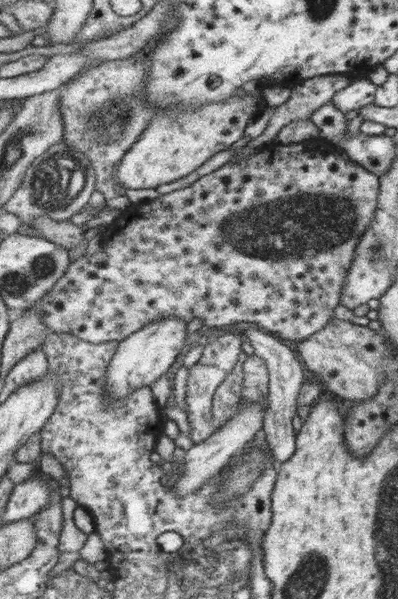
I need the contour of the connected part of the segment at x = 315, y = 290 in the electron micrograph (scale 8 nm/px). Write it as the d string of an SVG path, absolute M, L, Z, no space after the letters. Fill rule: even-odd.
M310 140L301 143L296 143L296 145L276 145L276 149L265 149L262 152L249 157L248 159L243 159L242 161L237 161L234 159L228 162L224 167L217 169L206 175L193 183L190 187L186 189L179 189L178 191L162 194L152 201L144 201L139 206L135 215L132 215L132 219L124 221L124 227L120 225L114 225L114 229L108 231L108 243L104 243L104 251L98 251L94 254L81 256L80 258L74 260L71 266L67 269L64 277L60 278L60 281L53 287L51 293L45 295L40 299L34 308L38 308L43 311L43 320L45 324L50 327L51 331L56 331L58 333L73 333L77 335L80 339L89 341L89 343L108 343L111 341L121 342L126 339L129 335L135 334L140 328L147 326L150 322L158 319L160 316L173 315L182 319L185 319L187 323L192 321L192 319L202 318L206 327L220 327L220 325L232 325L232 323L240 323L245 321L247 323L252 323L264 327L267 331L276 333L283 339L290 339L292 341L300 342L302 339L308 339L311 335L319 333L321 329L324 329L330 322L331 319L336 319L336 307L341 305L341 298L343 295L344 283L347 281L349 271L353 262L355 261L355 251L359 247L361 237L366 233L369 225L375 219L376 212L379 207L379 195L381 192L381 177L368 171L361 164L354 164L352 162L346 161L342 156L342 151L336 150L326 143L320 142L319 140ZM264 161L270 161L274 165L280 165L284 169L284 173L316 173L316 179L318 175L322 173L324 175L324 183L312 183L312 185L306 185L306 183L294 183L292 187L296 187L296 191L300 193L316 193L316 195L294 195L294 197L286 197L286 199L278 199L278 201L272 201L272 197L258 197L258 199L236 199L238 191L242 193L242 189L248 185L252 189L256 189L254 181L256 179L256 167L264 165ZM126 237L136 237L136 239L142 239L144 243L148 243L150 247L142 247L138 249L140 253L138 255L143 255L142 257L136 257L136 261L132 261L132 265L126 267ZM192 237L192 249L186 251L186 255L182 255L184 251L178 251L178 249L184 249L182 245L182 239L188 239Z

